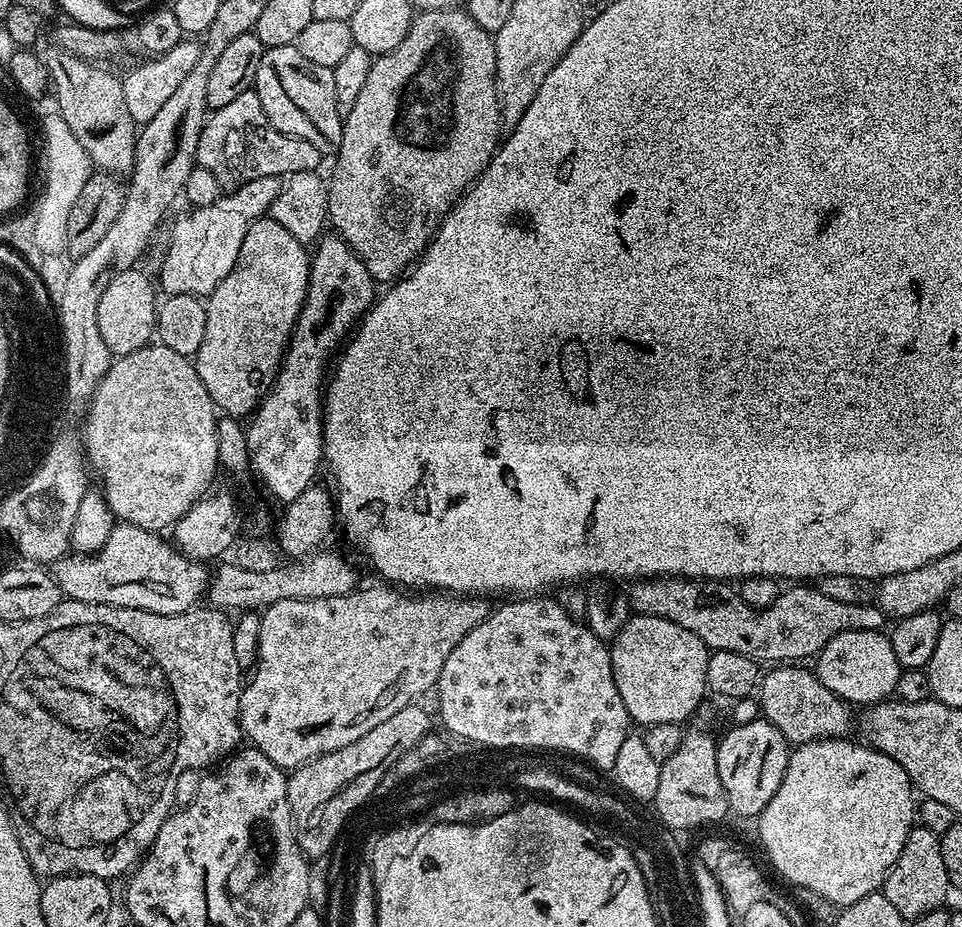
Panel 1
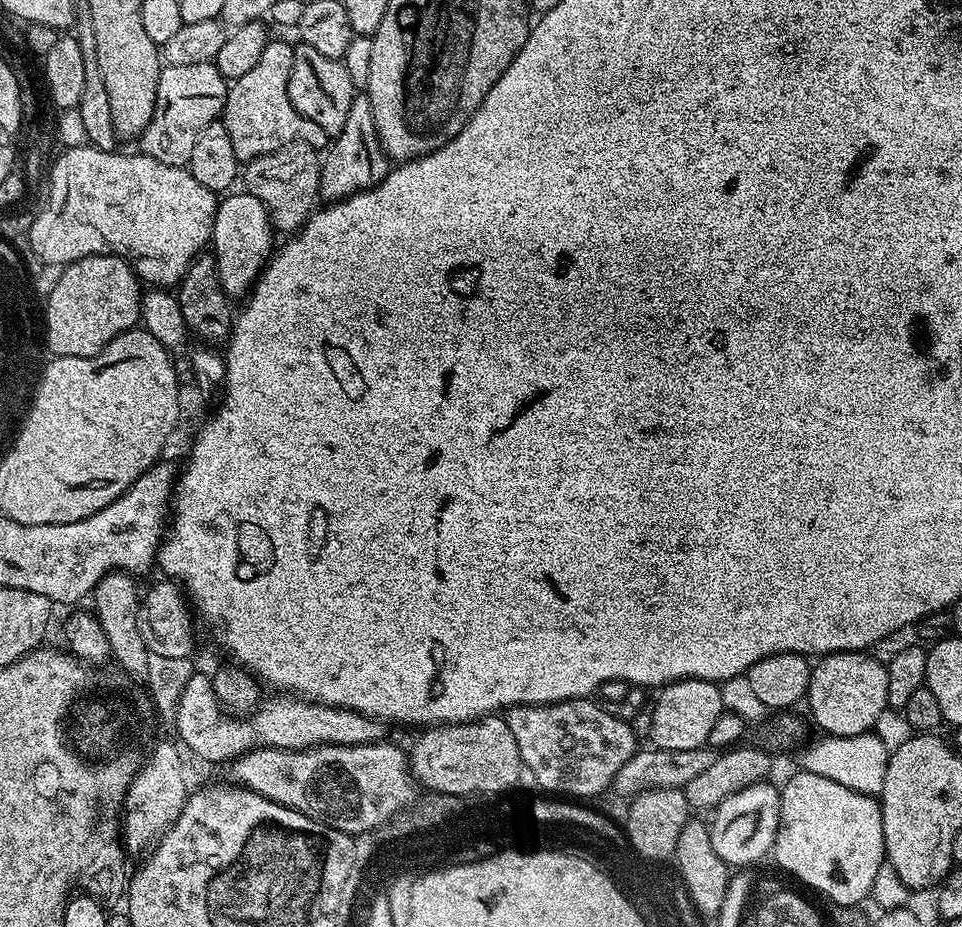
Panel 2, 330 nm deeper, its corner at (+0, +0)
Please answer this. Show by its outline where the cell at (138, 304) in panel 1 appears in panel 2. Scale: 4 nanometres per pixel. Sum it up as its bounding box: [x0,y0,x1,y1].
[42,256,142,357]

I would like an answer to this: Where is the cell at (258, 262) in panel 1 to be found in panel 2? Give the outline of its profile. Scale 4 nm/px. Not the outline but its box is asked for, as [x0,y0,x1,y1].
[210,190,274,298]

